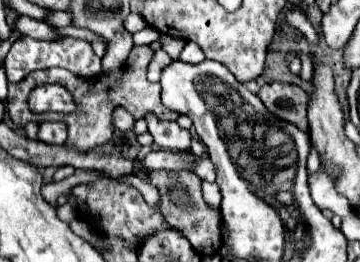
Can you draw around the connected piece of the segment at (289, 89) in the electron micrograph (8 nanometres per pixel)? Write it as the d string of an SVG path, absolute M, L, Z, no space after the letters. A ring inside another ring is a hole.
M265 84L259 90L259 98L265 104L265 108L275 114L279 120L291 122L299 126L299 130L309 132L307 126L307 100L311 100L311 94L307 94L301 86L295 84Z

